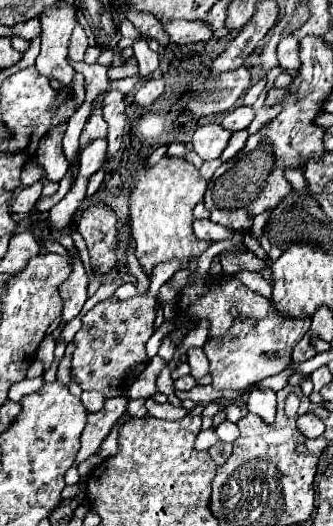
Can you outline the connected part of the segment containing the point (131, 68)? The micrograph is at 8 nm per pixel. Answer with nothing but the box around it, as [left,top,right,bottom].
[107,57,139,79]

